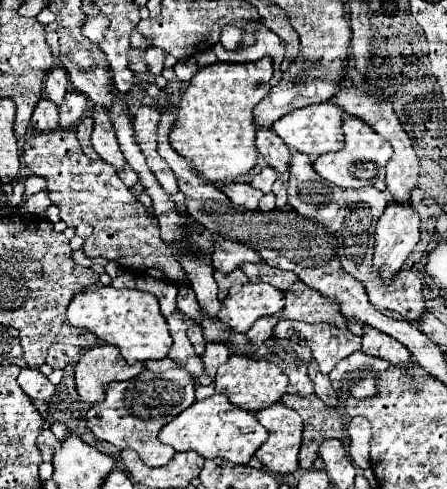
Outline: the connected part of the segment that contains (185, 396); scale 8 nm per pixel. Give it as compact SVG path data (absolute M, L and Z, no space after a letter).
M171 369L161 375L143 371L135 379L121 381L121 383L109 383L107 397L103 403L91 405L87 411L87 427L93 431L97 439L103 439L117 449L133 449L139 453L141 461L149 467L163 467L171 461L175 455L175 449L169 445L163 445L157 439L157 433L163 425L167 425L171 419L175 419L183 409L187 409L195 401L195 385L185 375L185 371Z

